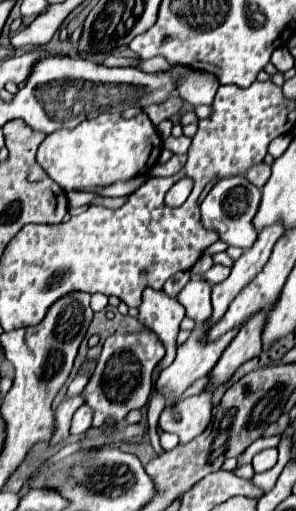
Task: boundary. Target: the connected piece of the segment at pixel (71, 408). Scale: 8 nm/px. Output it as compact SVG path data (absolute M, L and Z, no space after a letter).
M79 394L79 396L65 398L65 400L59 404L59 408L57 408L57 412L55 412L57 432L55 432L55 436L51 438L53 444L57 444L57 442L61 442L61 440L65 440L65 438L69 436L69 424L71 424L71 418L73 418L75 410L77 410L79 406L83 406L83 404L85 404L85 398L83 398L81 394Z

